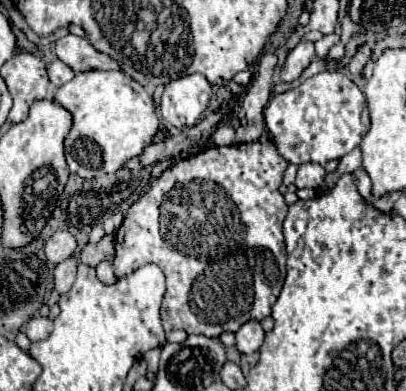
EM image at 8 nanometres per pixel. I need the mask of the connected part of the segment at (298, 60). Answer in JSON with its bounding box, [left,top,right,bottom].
[282,41,316,81]

